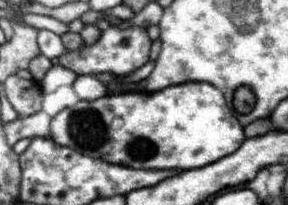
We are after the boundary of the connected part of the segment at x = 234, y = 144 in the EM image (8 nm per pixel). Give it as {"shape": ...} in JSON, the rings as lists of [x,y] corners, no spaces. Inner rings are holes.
{"shape":[[[181,83],[157,93],[115,93],[97,101],[79,101],[53,117],[51,139],[113,165],[187,171],[235,153],[245,135],[217,87],[209,83]]]}

